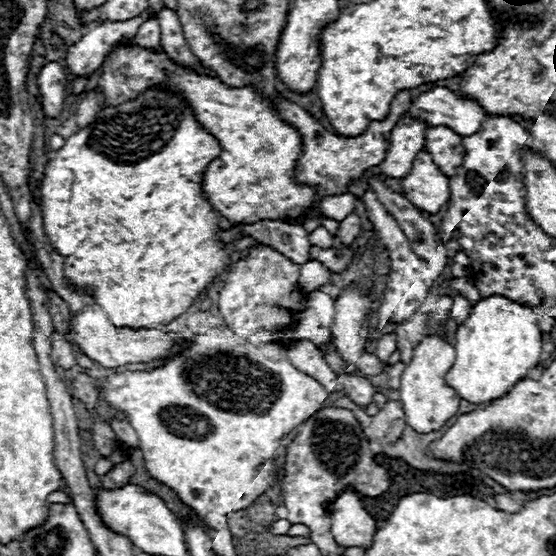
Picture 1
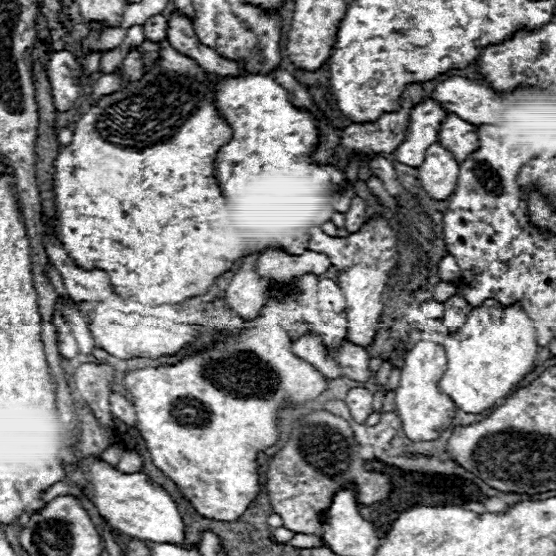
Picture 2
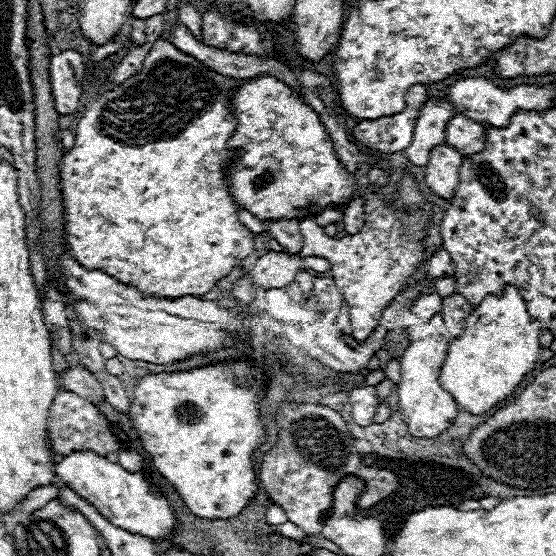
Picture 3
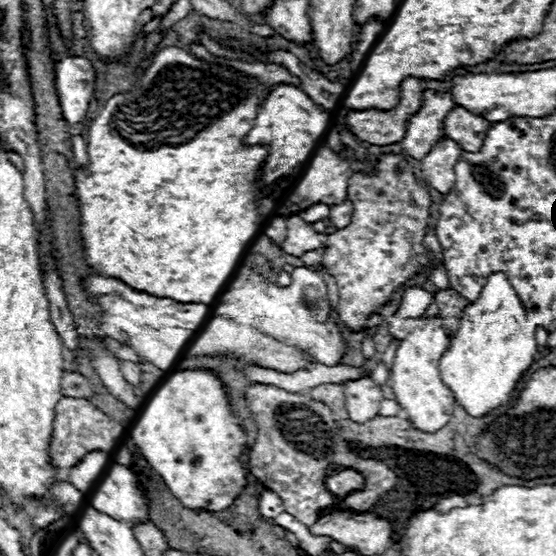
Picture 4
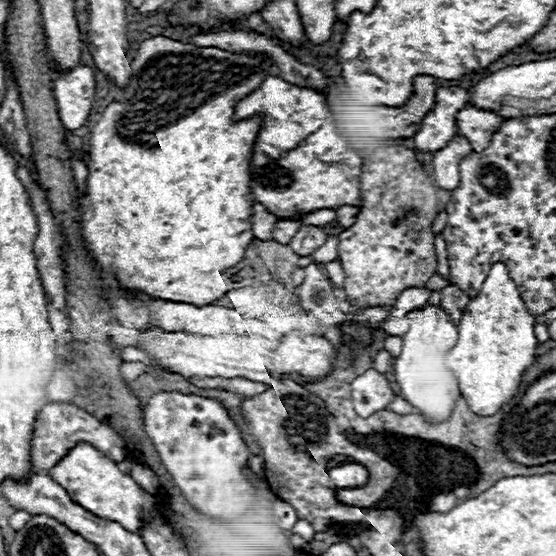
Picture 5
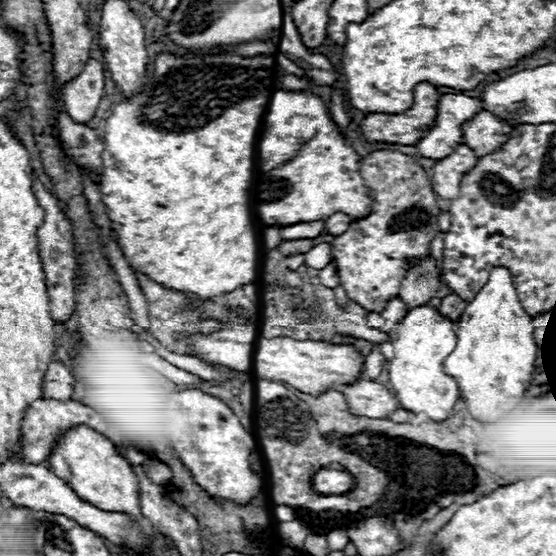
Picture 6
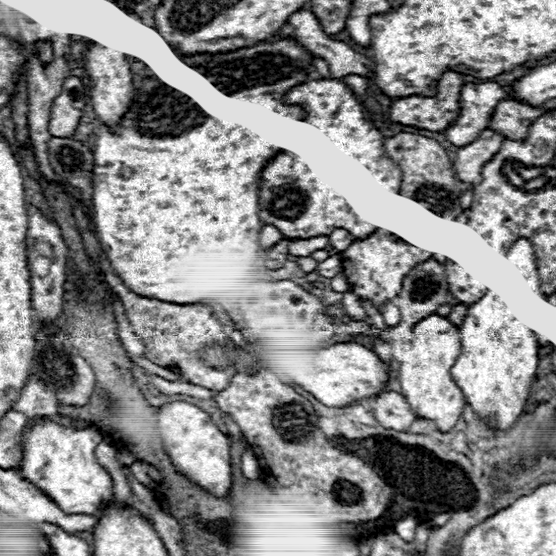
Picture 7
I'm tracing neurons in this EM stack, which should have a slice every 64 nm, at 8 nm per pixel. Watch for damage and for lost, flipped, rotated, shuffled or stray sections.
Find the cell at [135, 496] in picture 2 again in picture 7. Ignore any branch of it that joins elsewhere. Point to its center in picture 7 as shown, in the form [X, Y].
[60, 461]

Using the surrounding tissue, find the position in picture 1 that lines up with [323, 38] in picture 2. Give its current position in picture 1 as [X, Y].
[316, 48]

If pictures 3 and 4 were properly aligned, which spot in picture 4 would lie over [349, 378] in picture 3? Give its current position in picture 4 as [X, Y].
[340, 373]

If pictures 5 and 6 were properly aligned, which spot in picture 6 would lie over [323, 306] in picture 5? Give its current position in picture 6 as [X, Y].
[313, 315]

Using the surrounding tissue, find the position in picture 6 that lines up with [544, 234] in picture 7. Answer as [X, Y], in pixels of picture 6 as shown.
[528, 250]

